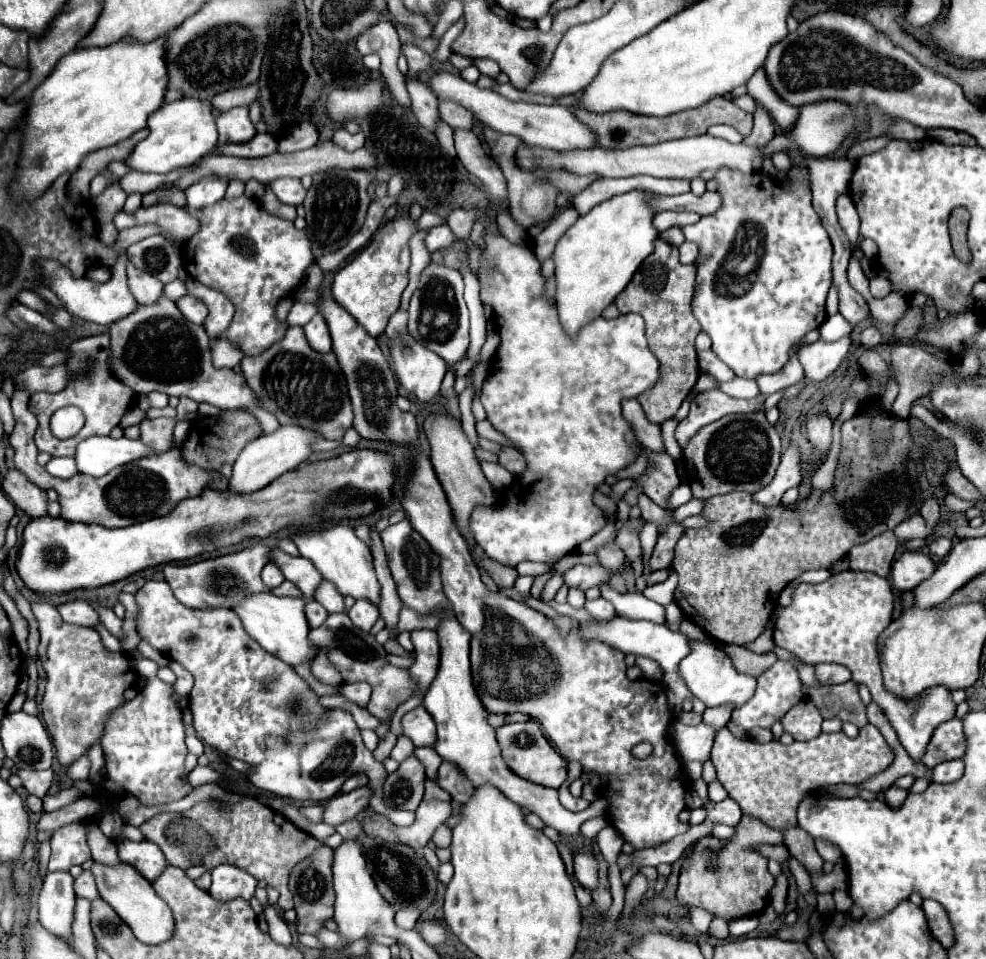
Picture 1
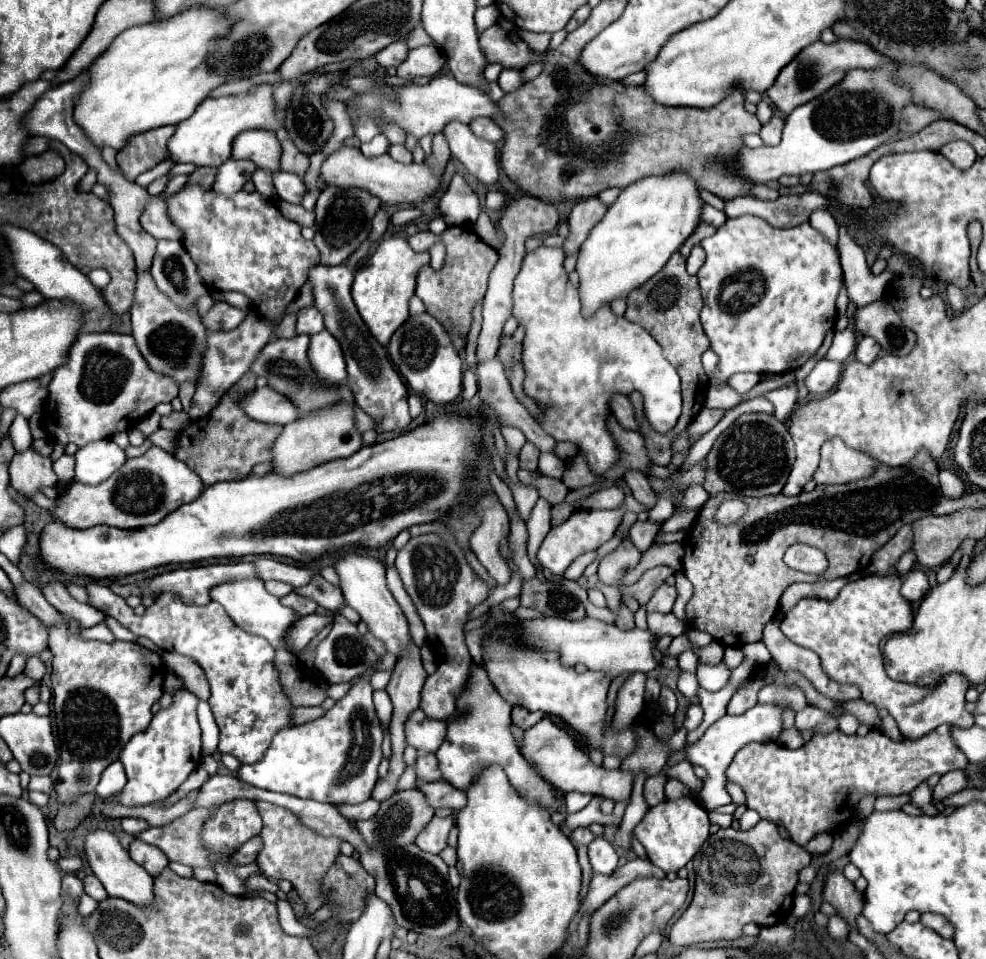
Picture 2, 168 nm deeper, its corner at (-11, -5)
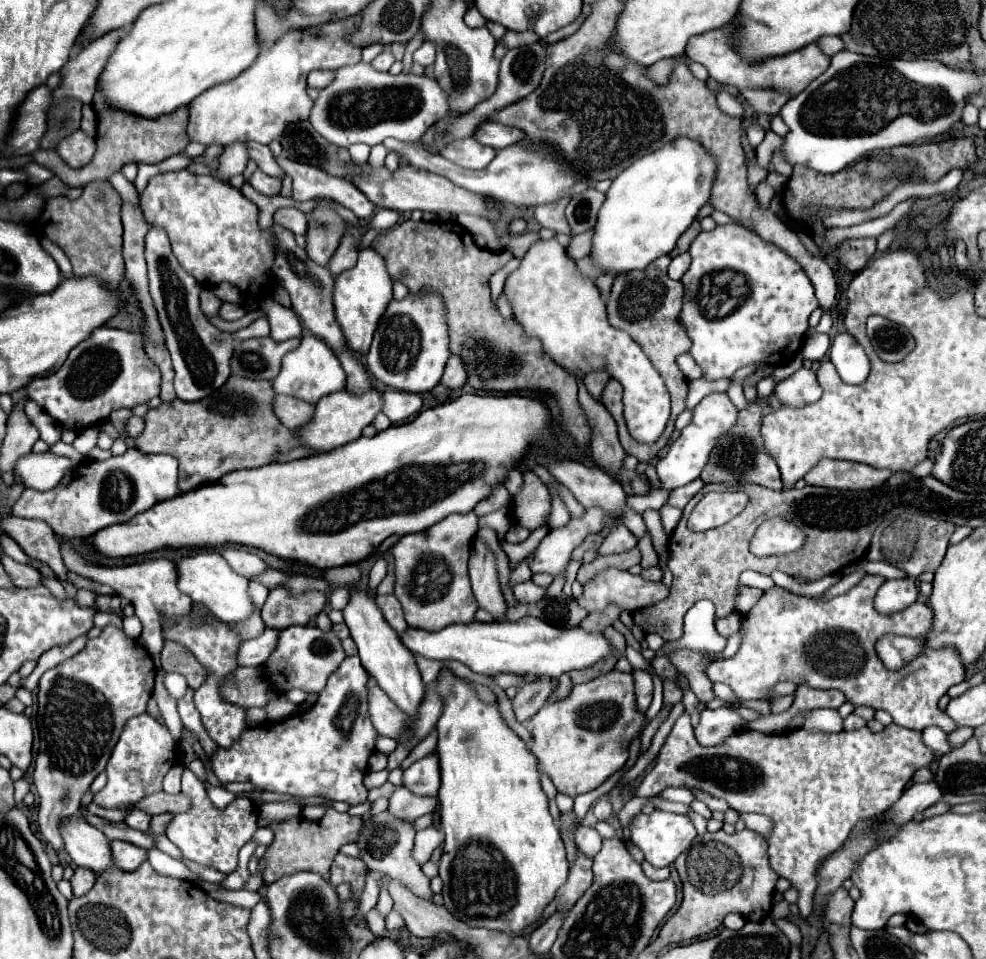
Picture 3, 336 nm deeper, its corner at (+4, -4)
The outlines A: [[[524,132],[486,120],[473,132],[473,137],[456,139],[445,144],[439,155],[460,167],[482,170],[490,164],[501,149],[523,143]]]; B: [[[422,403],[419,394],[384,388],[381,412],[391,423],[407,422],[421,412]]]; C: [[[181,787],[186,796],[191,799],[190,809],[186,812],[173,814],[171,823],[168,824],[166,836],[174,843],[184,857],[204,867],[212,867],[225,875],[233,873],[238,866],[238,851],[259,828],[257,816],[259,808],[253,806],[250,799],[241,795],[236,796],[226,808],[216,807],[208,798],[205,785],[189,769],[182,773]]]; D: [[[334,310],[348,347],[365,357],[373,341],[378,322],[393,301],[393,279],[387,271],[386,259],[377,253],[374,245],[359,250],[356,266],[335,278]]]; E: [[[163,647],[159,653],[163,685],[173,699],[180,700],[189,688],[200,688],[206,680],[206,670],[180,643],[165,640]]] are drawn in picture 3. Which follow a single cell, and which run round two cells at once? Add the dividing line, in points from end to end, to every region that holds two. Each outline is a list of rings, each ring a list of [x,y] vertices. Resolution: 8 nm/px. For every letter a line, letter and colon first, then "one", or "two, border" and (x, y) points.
A: two, border (472, 138), (486, 146), (491, 146), (496, 151)
B: one
C: one
D: one
E: two, border (162, 672), (179, 673), (189, 687)

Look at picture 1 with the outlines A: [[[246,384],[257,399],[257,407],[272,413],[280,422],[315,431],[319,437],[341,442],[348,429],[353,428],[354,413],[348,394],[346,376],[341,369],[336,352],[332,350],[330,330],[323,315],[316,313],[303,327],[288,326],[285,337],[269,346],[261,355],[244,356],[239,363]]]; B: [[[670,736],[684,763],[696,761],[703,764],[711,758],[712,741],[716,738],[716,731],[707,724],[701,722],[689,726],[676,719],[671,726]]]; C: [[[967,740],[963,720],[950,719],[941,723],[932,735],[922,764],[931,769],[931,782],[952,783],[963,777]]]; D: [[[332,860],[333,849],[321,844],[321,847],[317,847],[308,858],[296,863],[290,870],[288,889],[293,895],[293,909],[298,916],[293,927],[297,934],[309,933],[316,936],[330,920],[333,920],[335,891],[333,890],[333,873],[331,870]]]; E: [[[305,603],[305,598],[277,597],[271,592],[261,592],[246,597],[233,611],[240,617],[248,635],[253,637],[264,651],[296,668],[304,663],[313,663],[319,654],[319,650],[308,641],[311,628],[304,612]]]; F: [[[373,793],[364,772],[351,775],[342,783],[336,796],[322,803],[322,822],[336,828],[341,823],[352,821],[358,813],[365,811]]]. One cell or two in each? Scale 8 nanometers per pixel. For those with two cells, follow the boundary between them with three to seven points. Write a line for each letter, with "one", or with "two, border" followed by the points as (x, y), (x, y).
A: two, border (303, 327), (304, 338), (314, 349), (321, 353), (331, 350)
B: one
C: two, border (962, 759), (944, 760), (936, 764), (931, 770)
D: one
E: one
F: two, border (368, 785), (361, 785), (347, 792), (338, 793)

